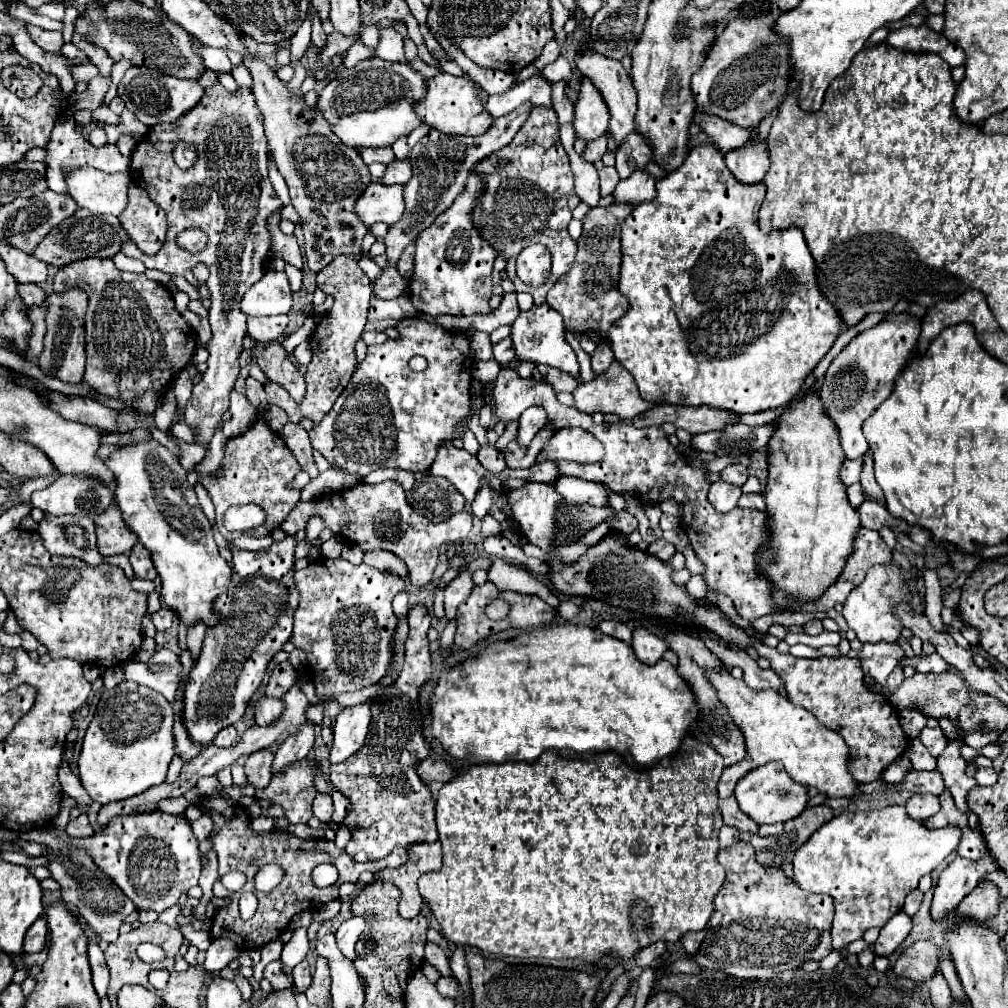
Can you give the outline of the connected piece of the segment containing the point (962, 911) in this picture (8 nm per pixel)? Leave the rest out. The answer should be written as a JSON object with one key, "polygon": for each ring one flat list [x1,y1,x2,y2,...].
{"polygon":[[981,881,959,905,957,915,967,919,985,921,997,915,999,909,999,887,989,881]]}

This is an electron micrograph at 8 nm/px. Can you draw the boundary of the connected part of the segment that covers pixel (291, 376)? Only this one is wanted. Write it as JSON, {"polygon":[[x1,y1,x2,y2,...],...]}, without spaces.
{"polygon":[[279,341,265,347,265,351,257,357,257,365,263,369,269,381,275,381,285,387,295,399,295,403,301,403,305,395,305,379,297,369,295,357,289,355]]}

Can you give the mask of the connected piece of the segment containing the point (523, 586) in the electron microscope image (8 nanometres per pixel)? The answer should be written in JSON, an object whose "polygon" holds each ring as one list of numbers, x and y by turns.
{"polygon":[[497,559,497,561,493,561,487,575,489,575,489,581,494,583,500,592,512,590,519,591,519,593,535,593,535,595,543,597,549,605,553,605,553,607,559,605,559,597,555,601,555,595,528,570,522,569,520,566,509,565,509,563]]}

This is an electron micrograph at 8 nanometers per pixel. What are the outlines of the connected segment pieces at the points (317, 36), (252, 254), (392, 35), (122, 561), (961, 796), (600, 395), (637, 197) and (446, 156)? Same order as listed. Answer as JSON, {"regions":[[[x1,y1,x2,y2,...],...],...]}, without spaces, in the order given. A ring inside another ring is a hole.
{"regions":[[[313,9,313,37,311,39,313,39,313,45,317,45,319,49,323,49,327,45,327,35,325,35,325,31,321,27,321,21,319,21,315,9]],[[219,81,205,89,203,99,175,123,153,125,131,155,131,179,165,211,169,229,163,251,157,255,145,255,133,241,127,241,121,251,127,257,143,261,147,269,181,275,195,287,201,287,201,283,193,277,193,267,203,263,209,269,209,279,203,283,211,291,209,323,213,339,207,347,209,369,203,373,201,383,193,387,193,395,185,407,185,421,195,431,195,443,203,443,207,449,229,407,229,391,239,375,239,355,243,353,243,339,247,335,239,303,245,291,263,275,271,245,269,231,265,229,267,217,281,207,267,175,267,163,269,149,263,131,263,113,251,89,239,87,235,93,227,93],[179,141,191,143,197,149,197,161,185,173,173,161,173,149],[189,227,207,233,207,247,199,253,187,253,177,245,177,235]],[[385,29,381,33,379,47,377,47,375,55,385,61,399,61,399,63,407,61,403,55,403,37,399,33,395,33,393,29]],[[113,555,113,557,103,557,103,563,107,565,117,565,125,571,125,575,131,579,133,577,133,569,131,569,131,563,129,563,129,555]],[[961,739,949,741,945,753,937,757,937,769,941,771,941,775,945,779,945,787,951,791,959,811,967,813,965,795,967,795,967,789,971,789,975,785,975,779,965,775,967,761,961,757,961,747,963,747]],[[613,361,609,365,609,369,605,373,601,373,601,375,597,375,591,383,579,385,579,389,575,389,573,397,575,397,575,407,579,411,585,411,585,413,595,413,595,411,615,413,623,421,631,421,639,413,645,413,647,409,653,409,655,405,661,405,661,403,651,403,651,401,641,399,639,391,635,389,633,377,627,373,627,369,623,369,623,365,619,361]],[[639,169,631,173,627,179,621,179,619,185,615,187,613,201,619,203,641,203,641,201,651,201,657,195,655,191,655,177,647,173,645,169]],[[523,105,521,109,515,109,515,113,503,115,499,119,495,119,495,125,487,133,477,135,477,137,445,135,445,133,439,133,437,129,433,129,429,135,425,135,411,149,409,159,413,163,413,177,409,179,409,183,405,183,405,213,403,213,401,221,391,225,387,235,385,235,387,267,383,267,383,273,373,283,375,297,379,297,379,299,393,299,393,295,401,295,403,287,407,285,407,281,397,271,397,261,399,261,399,255,403,253,403,249,423,229,427,229,435,221,435,217,439,213,443,213,445,209,449,209,453,205,453,201,463,193,463,189,465,189,465,185,469,181,469,173,473,171,473,167,481,159,489,157,491,153,497,153,499,149,507,147,513,141,515,133,525,123,529,111,531,111,531,105]]]}

